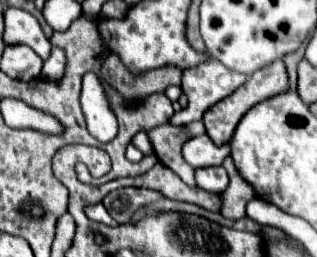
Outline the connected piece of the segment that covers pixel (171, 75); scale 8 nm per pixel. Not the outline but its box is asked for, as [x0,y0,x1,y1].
[103,54,183,100]

